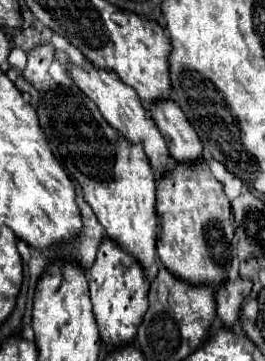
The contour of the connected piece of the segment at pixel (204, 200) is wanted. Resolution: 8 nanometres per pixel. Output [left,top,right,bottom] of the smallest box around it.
[156,161,234,283]

